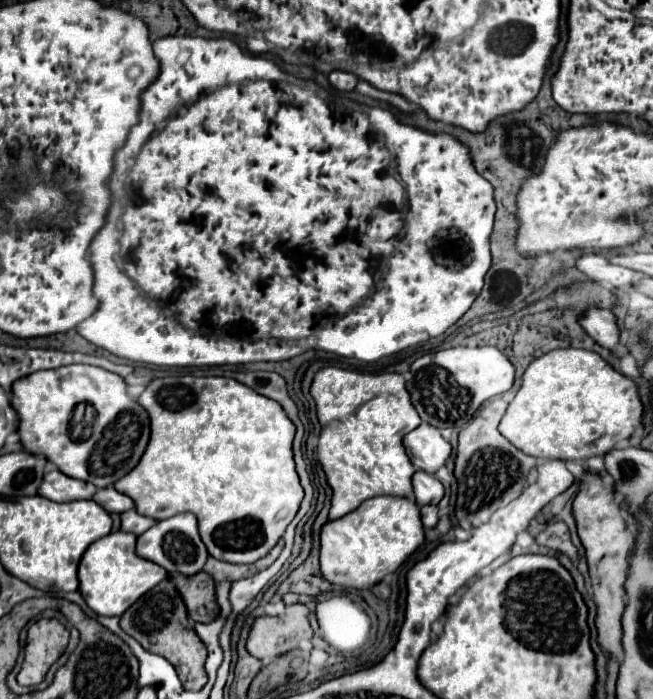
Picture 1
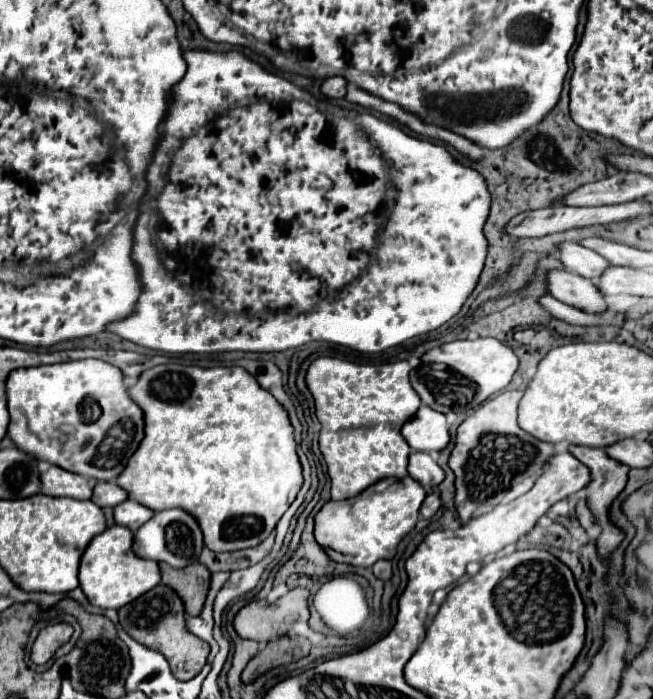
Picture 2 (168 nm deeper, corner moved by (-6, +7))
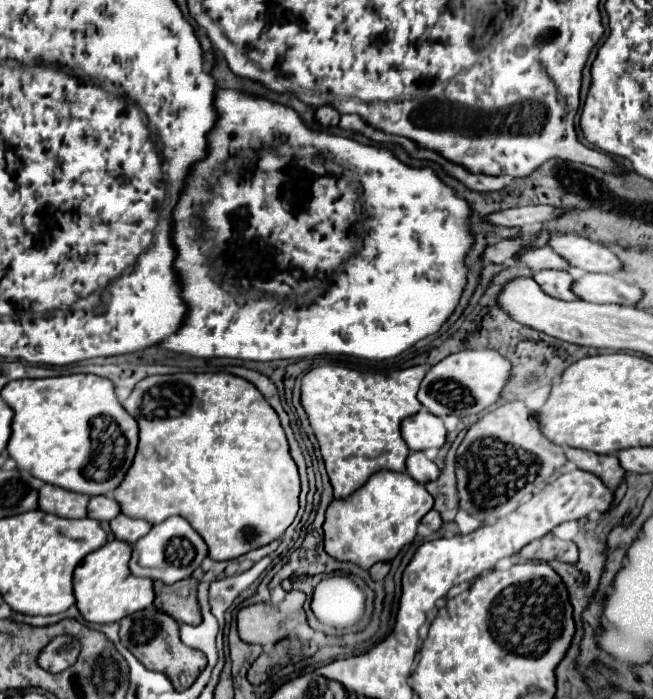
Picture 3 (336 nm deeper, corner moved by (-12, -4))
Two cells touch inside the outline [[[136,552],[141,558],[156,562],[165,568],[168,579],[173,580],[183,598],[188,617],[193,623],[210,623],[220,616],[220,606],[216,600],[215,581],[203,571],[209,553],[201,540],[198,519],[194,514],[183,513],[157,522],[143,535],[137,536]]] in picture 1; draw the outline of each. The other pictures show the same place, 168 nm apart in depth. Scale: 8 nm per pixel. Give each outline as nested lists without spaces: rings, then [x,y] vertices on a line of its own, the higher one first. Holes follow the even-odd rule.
[[[183,513],[157,522],[143,535],[137,536],[136,552],[141,558],[156,562],[165,568],[166,573],[179,573],[192,576],[203,571],[204,564],[208,561],[209,553],[201,540],[198,519],[194,514]]]
[[[205,571],[192,576],[169,573],[176,589],[183,598],[188,617],[193,623],[210,623],[220,616],[220,606],[216,600],[215,581]]]

